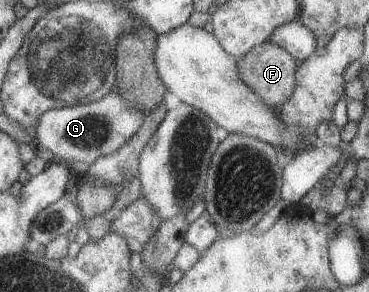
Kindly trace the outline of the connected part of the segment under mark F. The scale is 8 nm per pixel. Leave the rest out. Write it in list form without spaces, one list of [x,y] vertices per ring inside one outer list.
[[[267,40],[254,46],[242,57],[236,58],[236,65],[244,84],[255,92],[261,102],[273,108],[279,108],[287,102],[294,91],[295,59],[284,48]]]

